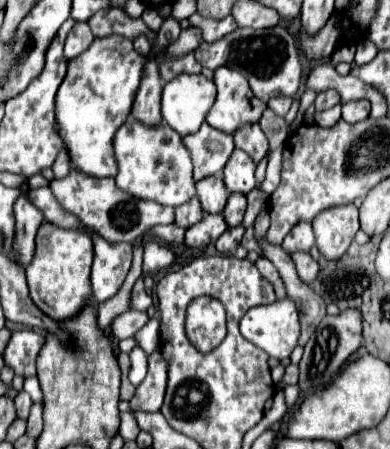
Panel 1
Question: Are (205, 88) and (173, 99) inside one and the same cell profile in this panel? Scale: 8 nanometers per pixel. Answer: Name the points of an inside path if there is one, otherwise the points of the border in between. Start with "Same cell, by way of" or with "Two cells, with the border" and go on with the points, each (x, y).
Same cell, by way of (189, 99)

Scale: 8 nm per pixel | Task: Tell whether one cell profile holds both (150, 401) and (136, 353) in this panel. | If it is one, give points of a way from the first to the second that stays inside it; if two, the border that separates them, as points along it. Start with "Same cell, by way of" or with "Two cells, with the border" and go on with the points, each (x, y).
Two cells, with the border (136, 387), (145, 379), (145, 376), (147, 375), (148, 357)

